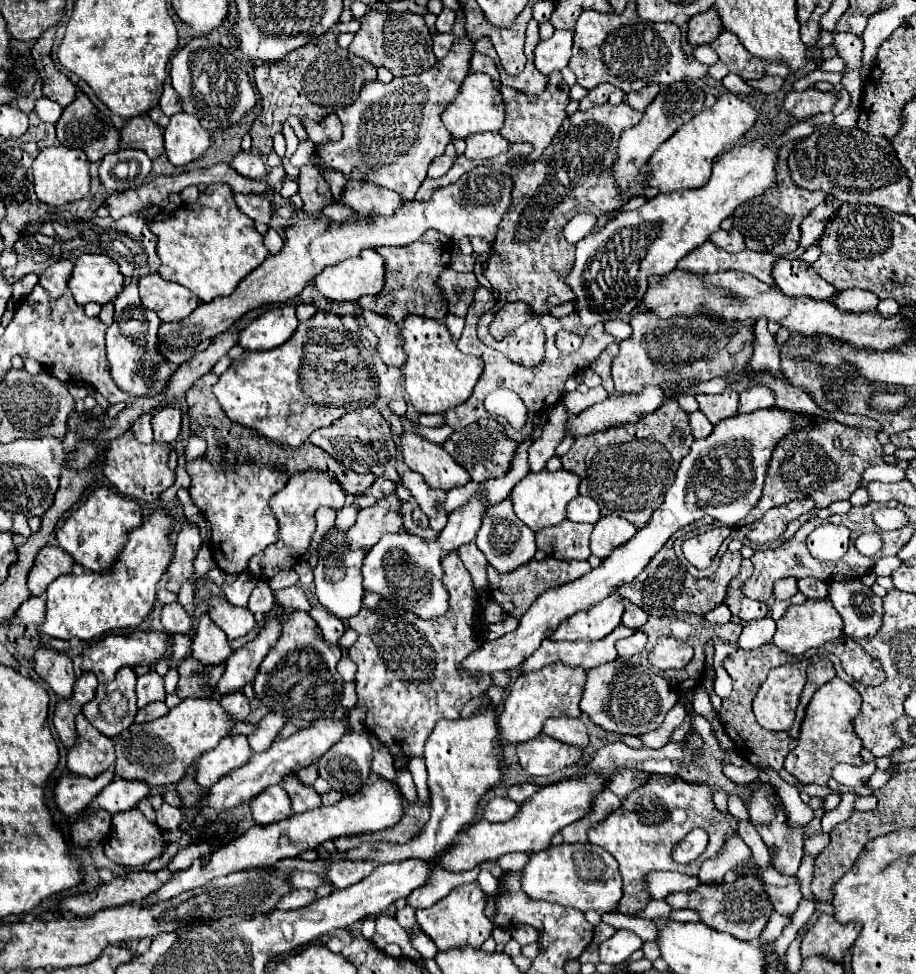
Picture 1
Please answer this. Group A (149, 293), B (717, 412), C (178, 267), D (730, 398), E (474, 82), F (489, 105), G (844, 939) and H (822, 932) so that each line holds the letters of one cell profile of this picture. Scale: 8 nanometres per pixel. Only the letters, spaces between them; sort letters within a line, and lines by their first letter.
A
B D
C
E F
G H

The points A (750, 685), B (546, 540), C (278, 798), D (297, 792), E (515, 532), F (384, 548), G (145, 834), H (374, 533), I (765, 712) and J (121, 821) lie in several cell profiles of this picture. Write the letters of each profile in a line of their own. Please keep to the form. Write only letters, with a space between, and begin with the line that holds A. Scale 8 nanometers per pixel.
A
B
C
D
E
F
G J
H
I

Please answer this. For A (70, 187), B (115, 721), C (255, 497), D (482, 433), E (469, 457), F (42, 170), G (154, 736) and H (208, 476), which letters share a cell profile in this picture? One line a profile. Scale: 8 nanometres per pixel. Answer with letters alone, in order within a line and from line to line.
A F
B
C H
D E
G

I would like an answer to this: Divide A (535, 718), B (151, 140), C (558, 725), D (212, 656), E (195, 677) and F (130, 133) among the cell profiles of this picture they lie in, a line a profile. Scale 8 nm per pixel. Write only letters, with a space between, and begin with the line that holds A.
A
B F
C
D
E

